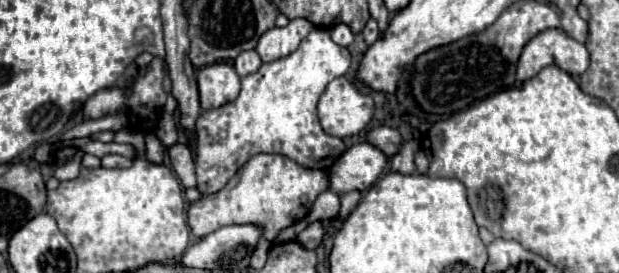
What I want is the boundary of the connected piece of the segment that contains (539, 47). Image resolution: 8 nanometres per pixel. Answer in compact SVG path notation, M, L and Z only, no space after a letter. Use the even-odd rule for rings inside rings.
M547 29L523 47L517 65L517 81L535 77L547 65L557 65L575 77L589 67L589 51L563 29Z

